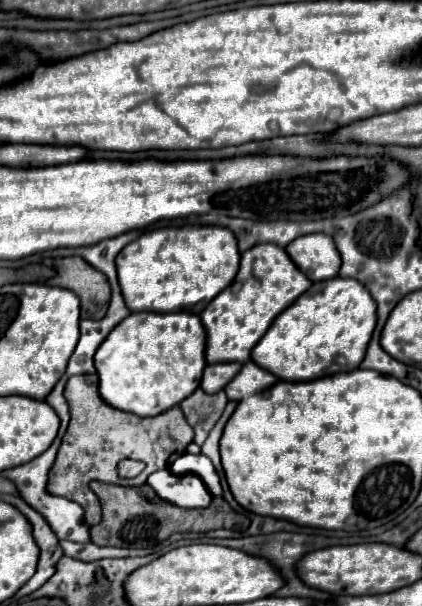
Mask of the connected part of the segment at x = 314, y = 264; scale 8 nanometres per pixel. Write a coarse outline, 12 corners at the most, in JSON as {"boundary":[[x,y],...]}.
{"boundary":[[326,234],[300,236],[286,252],[312,282],[338,276]]}

